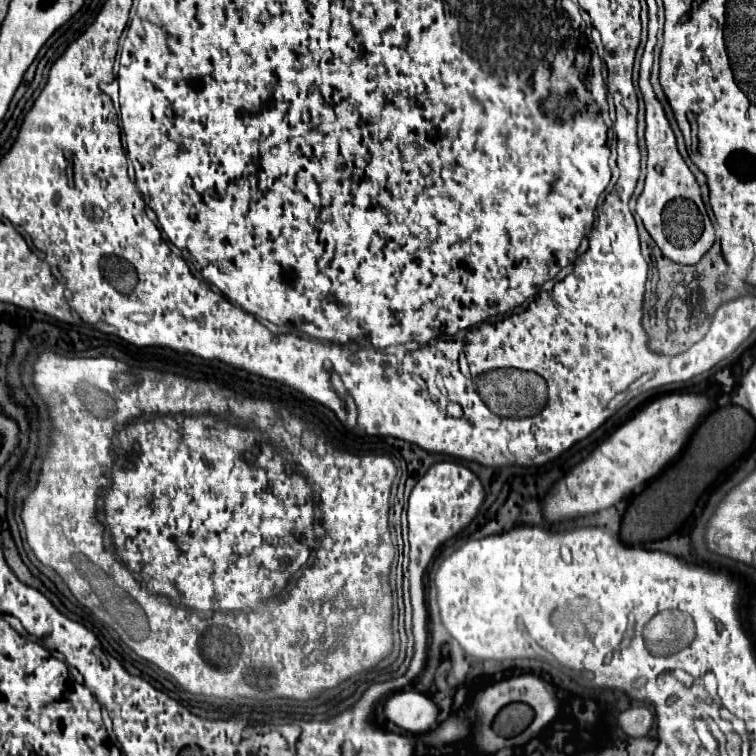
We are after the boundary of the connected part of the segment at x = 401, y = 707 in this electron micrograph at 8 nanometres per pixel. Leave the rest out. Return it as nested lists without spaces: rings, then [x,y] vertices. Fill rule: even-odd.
[[[397,692],[385,702],[385,716],[413,736],[427,734],[437,722],[435,702],[419,692]]]

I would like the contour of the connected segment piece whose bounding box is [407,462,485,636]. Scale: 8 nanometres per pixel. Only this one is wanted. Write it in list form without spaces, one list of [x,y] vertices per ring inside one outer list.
[[[457,462],[433,464],[427,470],[427,474],[415,484],[407,506],[408,539],[411,544],[408,574],[411,584],[409,588],[411,606],[413,606],[413,636],[427,634],[427,606],[425,606],[425,586],[423,586],[423,574],[427,566],[449,538],[453,538],[471,524],[483,500],[485,500],[485,490],[481,480],[467,466]]]

